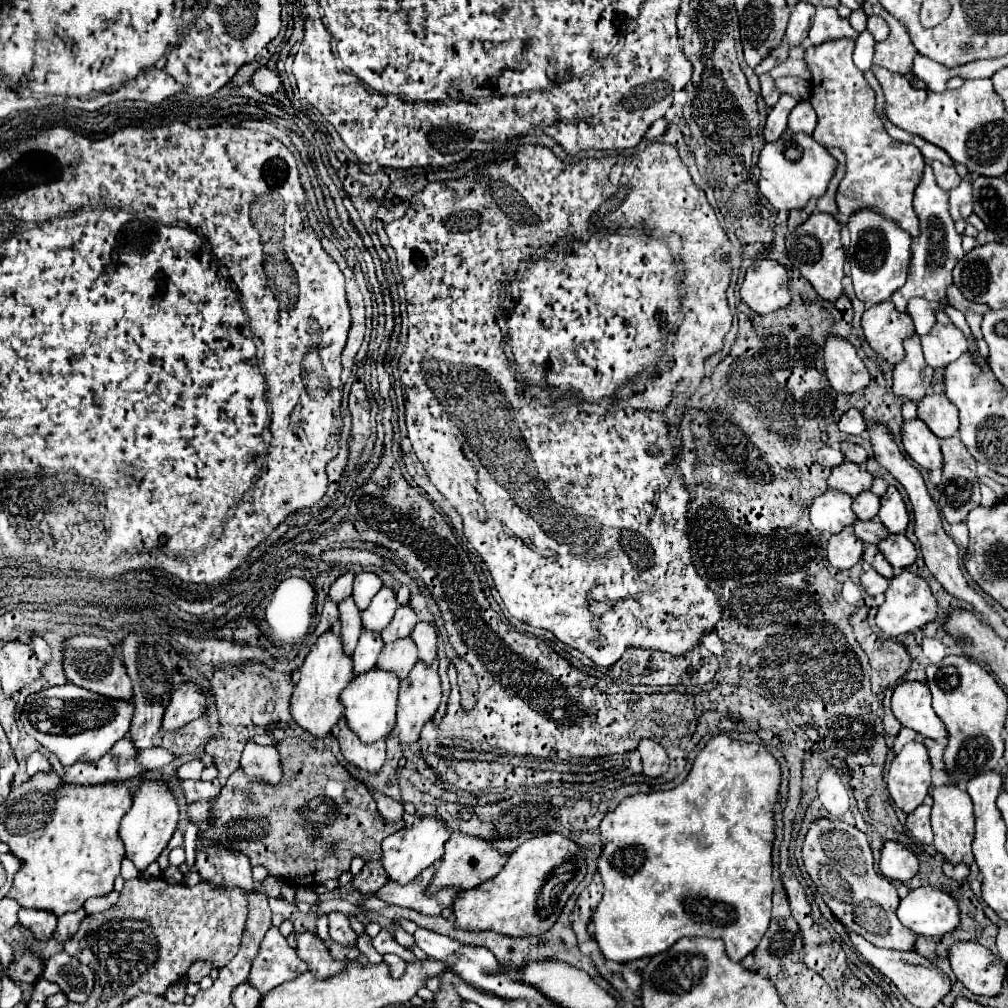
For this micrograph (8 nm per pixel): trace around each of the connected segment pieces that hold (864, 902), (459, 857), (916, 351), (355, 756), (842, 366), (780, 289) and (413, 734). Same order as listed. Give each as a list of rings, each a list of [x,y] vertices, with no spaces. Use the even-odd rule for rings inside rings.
[[[815,819],[803,841],[803,863],[817,887],[817,893],[829,905],[833,915],[849,929],[865,935],[877,947],[899,951],[913,949],[915,935],[905,929],[895,915],[899,905],[897,889],[877,873],[871,847],[855,847],[855,825],[841,819]]]
[[[453,833],[451,839],[447,841],[441,865],[437,867],[433,879],[427,887],[427,895],[433,895],[435,891],[439,891],[443,887],[455,887],[459,893],[469,891],[473,887],[479,887],[481,883],[493,879],[501,871],[505,861],[507,861],[507,855],[489,847],[483,839],[469,837],[469,835],[463,835],[463,833]]]
[[[919,335],[905,339],[903,345],[905,345],[907,355],[893,369],[893,393],[907,401],[919,401],[927,395],[927,391],[931,387],[933,369],[927,367],[925,359],[923,359]]]
[[[339,719],[339,745],[341,745],[341,753],[345,757],[345,761],[349,761],[351,765],[369,771],[369,773],[377,773],[383,763],[385,763],[385,741],[377,741],[371,745],[359,743],[359,737],[353,735],[353,731],[349,731],[345,719]]]
[[[827,335],[827,345],[823,345],[825,375],[835,391],[855,393],[869,383],[869,373],[863,361],[857,357],[855,347],[839,337]]]
[[[767,257],[755,259],[745,273],[739,295],[755,313],[771,313],[789,305],[791,295],[785,267]]]
[[[419,661],[399,687],[395,729],[401,745],[411,745],[419,739],[423,725],[435,717],[439,701],[439,673]]]

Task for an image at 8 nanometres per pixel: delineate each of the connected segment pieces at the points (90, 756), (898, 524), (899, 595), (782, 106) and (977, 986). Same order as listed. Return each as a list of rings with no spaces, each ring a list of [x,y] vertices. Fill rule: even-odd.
[[[71,683],[29,695],[21,711],[23,727],[31,727],[31,733],[41,733],[41,745],[47,747],[63,767],[71,767],[77,761],[93,763],[101,759],[115,741],[127,735],[131,717],[131,701],[105,699]]]
[[[889,485],[887,493],[881,497],[879,519],[891,533],[903,533],[907,523],[909,523],[909,515],[907,515],[907,509],[905,509],[905,503],[903,503],[899,491],[893,485]]]
[[[905,569],[899,575],[895,575],[893,579],[889,579],[889,587],[885,591],[885,601],[879,607],[875,621],[877,621],[877,627],[885,635],[895,637],[895,635],[905,635],[915,629],[921,629],[923,625],[927,625],[935,617],[937,617],[937,601],[931,595],[929,585],[921,577],[917,577],[915,573]]]
[[[781,95],[781,99],[777,101],[777,105],[771,109],[767,123],[765,123],[765,133],[763,139],[765,143],[773,143],[775,139],[779,139],[779,135],[783,135],[783,131],[787,129],[787,119],[791,109],[797,105],[797,101],[791,95]]]
[[[957,941],[949,947],[955,977],[977,995],[997,995],[1003,985],[1005,965],[975,941]]]

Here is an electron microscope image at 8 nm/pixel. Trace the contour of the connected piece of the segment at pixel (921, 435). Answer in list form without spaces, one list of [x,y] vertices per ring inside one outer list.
[[[919,419],[905,421],[901,429],[903,437],[903,447],[907,455],[925,471],[935,471],[943,469],[943,455],[941,455],[941,441],[935,437],[927,425],[923,425]]]

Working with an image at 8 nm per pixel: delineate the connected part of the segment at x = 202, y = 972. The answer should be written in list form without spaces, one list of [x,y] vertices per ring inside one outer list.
[[[197,961],[191,965],[186,973],[186,977],[189,982],[198,983],[205,975],[211,973],[212,968],[213,965],[210,962]]]

